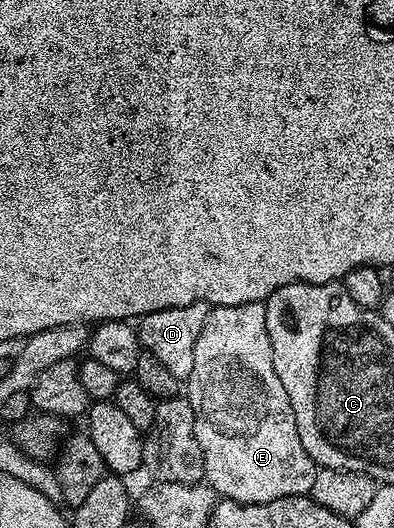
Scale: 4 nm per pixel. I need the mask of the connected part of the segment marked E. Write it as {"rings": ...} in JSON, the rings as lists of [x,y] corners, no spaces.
{"rings":[[[264,302],[244,303],[230,307],[213,307],[207,321],[203,325],[203,333],[199,333],[199,341],[195,341],[195,366],[187,380],[187,398],[195,413],[195,437],[199,441],[199,449],[203,449],[203,465],[208,486],[217,492],[218,496],[233,499],[237,503],[266,503],[292,495],[309,495],[315,485],[317,464],[303,449],[303,441],[299,441],[299,429],[295,429],[295,413],[291,413],[291,400],[283,390],[279,377],[275,377],[275,361],[271,357],[271,337],[267,337],[267,313]]]}

